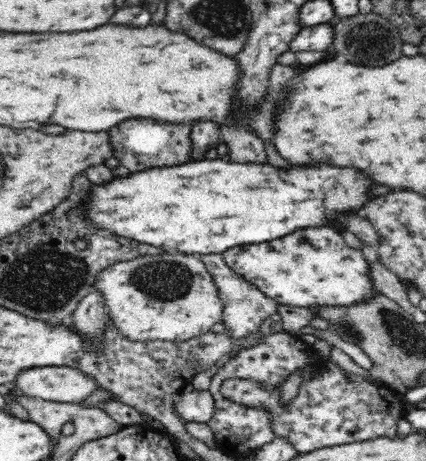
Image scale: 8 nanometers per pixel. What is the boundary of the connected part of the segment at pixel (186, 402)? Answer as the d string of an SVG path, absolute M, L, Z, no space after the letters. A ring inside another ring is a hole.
M210 391L180 392L180 402L175 409L188 422L207 423L215 413L215 400Z

